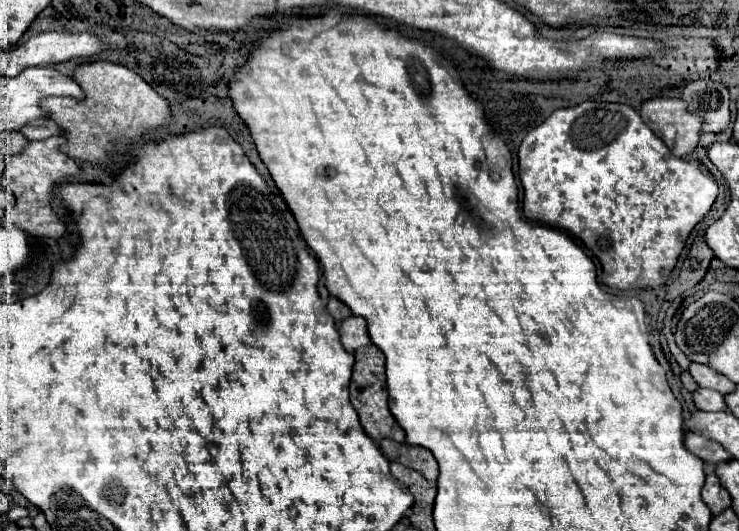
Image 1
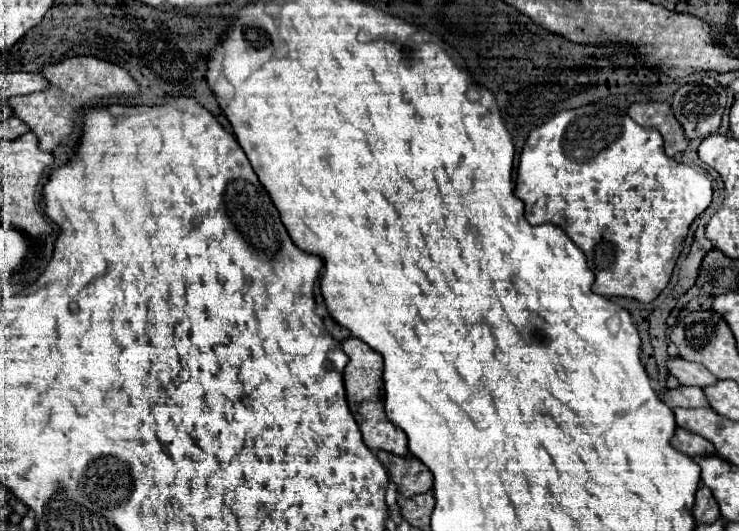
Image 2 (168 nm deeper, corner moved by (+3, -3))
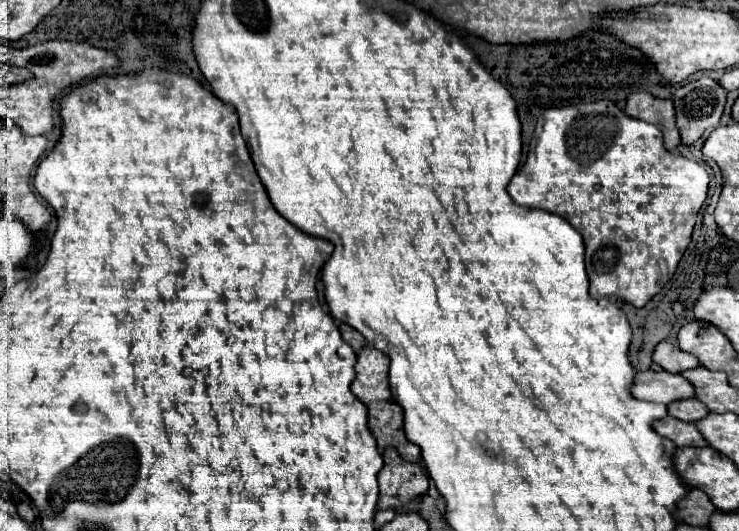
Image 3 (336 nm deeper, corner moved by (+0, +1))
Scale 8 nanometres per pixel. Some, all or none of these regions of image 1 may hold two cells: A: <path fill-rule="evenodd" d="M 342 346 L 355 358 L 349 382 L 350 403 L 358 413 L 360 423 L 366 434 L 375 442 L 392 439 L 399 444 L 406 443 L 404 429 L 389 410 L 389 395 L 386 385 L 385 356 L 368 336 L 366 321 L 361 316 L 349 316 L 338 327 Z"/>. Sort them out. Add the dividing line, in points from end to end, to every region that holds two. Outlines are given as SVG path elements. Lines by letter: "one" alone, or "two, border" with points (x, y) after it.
A: one

